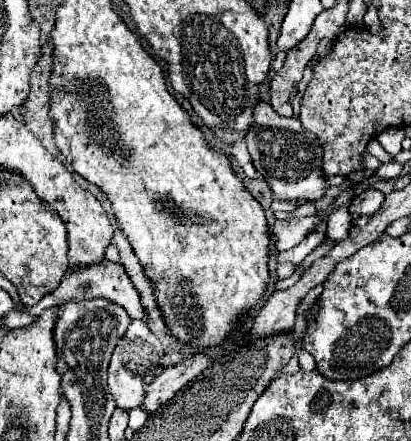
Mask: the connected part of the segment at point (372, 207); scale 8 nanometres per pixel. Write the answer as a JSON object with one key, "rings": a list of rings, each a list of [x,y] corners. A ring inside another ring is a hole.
{"rings":[[[365,188],[359,196],[355,196],[353,198],[353,202],[351,202],[351,216],[353,216],[353,220],[357,218],[357,214],[361,216],[361,214],[365,214],[365,216],[371,216],[371,214],[375,214],[377,210],[379,210],[379,206],[383,206],[383,198],[385,198],[385,194],[381,192],[381,190],[375,190],[375,188]]]}

